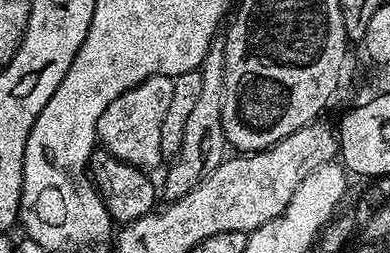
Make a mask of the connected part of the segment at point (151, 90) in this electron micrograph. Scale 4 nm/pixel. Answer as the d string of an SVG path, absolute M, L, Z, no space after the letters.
M146 77L141 84L125 91L101 115L95 125L97 141L102 148L107 149L114 157L125 163L135 165L138 169L152 171L159 164L164 164L165 158L161 151L161 123L165 120L165 110L173 100L173 80L170 77Z

